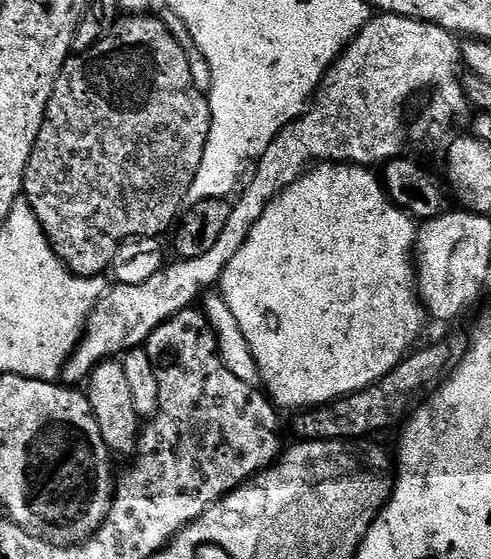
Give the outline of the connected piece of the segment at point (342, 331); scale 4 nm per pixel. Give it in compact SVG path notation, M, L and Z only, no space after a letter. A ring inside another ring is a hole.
M324 163L307 171L300 181L270 200L260 221L256 221L244 245L236 253L236 257L232 257L232 265L224 269L220 280L220 294L226 300L232 317L236 317L252 349L252 357L256 359L256 365L262 374L265 392L279 408L317 409L374 386L398 368L398 364L411 354L415 346L413 343L422 335L427 312L416 290L416 244L420 227L414 216L393 202L383 180L378 180L374 174L373 170L356 167L353 163Z

